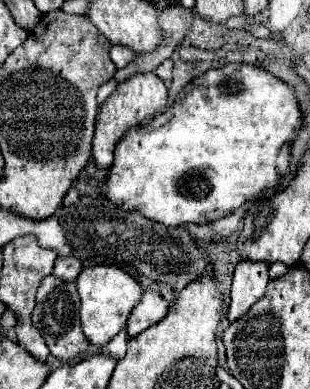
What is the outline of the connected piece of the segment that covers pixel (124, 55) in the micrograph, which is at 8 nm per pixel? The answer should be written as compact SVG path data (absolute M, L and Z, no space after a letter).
M112 46L110 58L112 58L112 62L116 64L116 68L124 68L128 62L132 62L134 52L128 50L128 46Z

